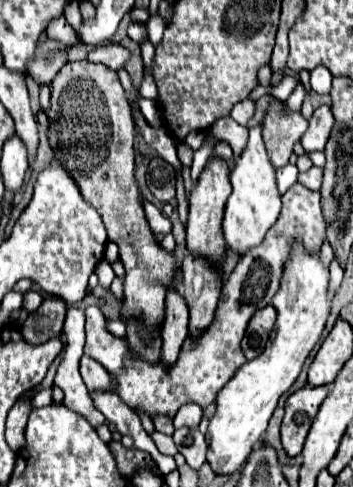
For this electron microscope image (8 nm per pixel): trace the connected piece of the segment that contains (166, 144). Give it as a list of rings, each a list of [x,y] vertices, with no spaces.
[[[133,106],[132,108],[136,111],[133,112],[135,123],[140,127],[140,133],[145,141],[158,152],[161,158],[169,162],[175,171],[181,171],[183,166],[177,157],[173,138],[163,128],[152,128],[144,119],[140,109]]]

